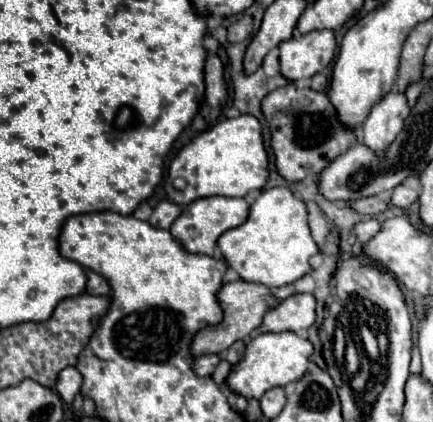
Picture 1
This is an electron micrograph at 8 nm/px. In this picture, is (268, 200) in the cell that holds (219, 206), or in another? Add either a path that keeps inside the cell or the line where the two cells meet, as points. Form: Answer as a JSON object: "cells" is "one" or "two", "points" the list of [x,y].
{"cells":"two","points":[[218,254],[218,238],[226,230],[236,228],[236,226],[240,226],[240,224],[246,221],[250,202]]}

